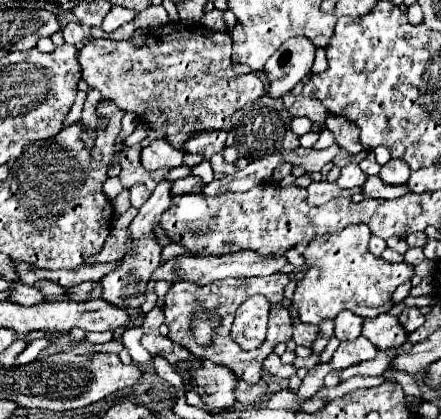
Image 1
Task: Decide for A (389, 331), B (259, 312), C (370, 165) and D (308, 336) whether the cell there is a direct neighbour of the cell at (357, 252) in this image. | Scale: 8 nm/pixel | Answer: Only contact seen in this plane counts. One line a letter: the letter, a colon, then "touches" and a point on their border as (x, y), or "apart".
A: touches (375, 317)
B: apart
C: apart
D: touches (309, 323)

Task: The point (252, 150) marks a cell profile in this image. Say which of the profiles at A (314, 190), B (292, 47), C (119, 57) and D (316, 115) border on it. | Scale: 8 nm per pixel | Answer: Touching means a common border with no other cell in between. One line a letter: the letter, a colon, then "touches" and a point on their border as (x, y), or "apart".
A: apart
B: touches (272, 97)
C: touches (239, 110)
D: touches (286, 109)

